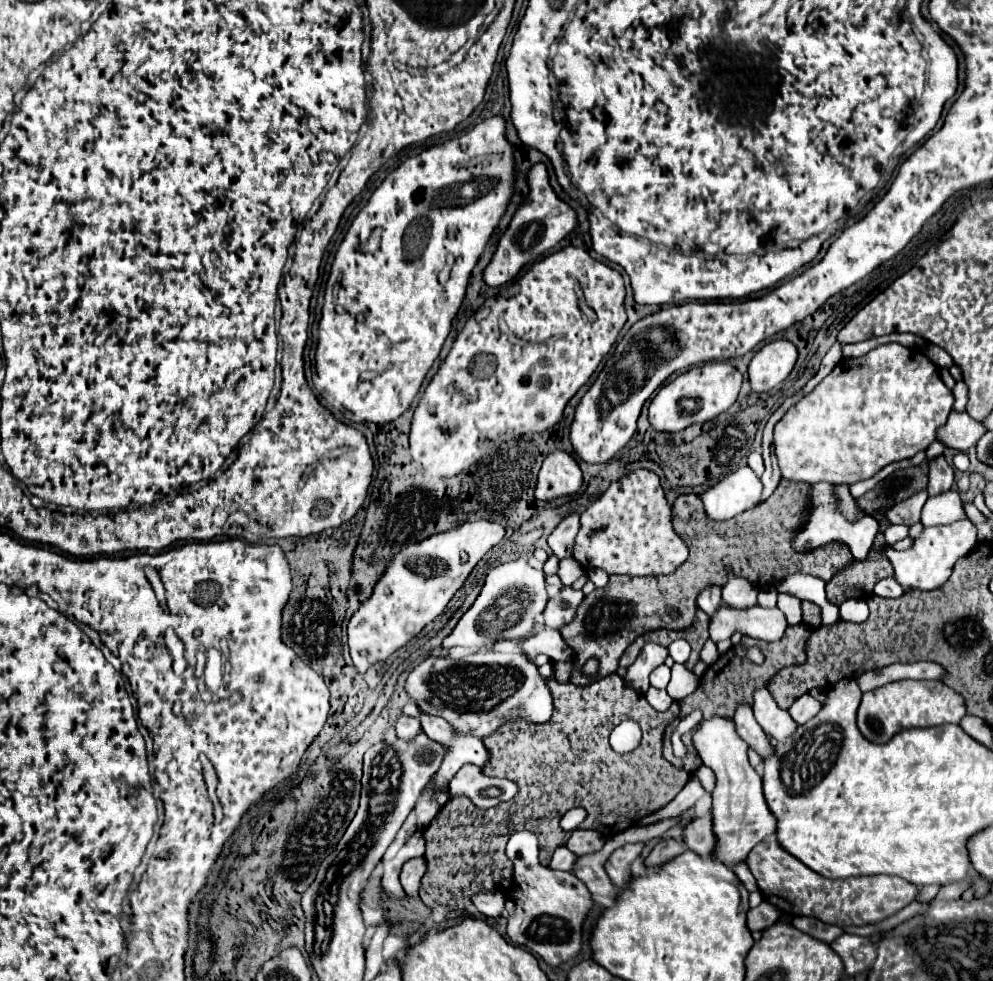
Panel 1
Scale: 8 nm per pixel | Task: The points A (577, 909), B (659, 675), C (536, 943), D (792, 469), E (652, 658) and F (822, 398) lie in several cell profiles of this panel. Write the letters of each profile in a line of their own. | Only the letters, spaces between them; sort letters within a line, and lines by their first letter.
A C
B
D F
E

